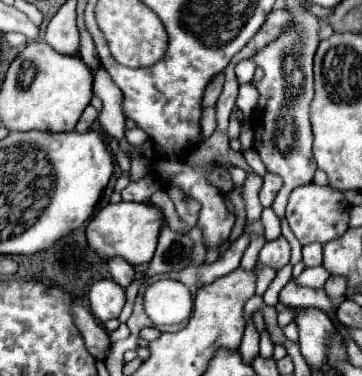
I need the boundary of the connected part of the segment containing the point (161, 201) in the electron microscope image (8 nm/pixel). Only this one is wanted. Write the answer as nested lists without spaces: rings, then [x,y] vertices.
[[[161,189],[152,195],[150,200],[153,204],[162,209],[166,219],[170,221],[170,229],[176,229],[176,231],[180,231],[180,225],[178,225],[178,216],[174,209],[174,204],[167,193]]]

